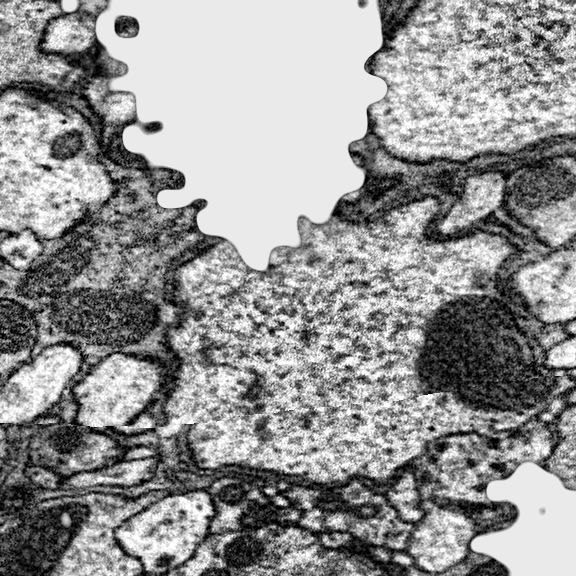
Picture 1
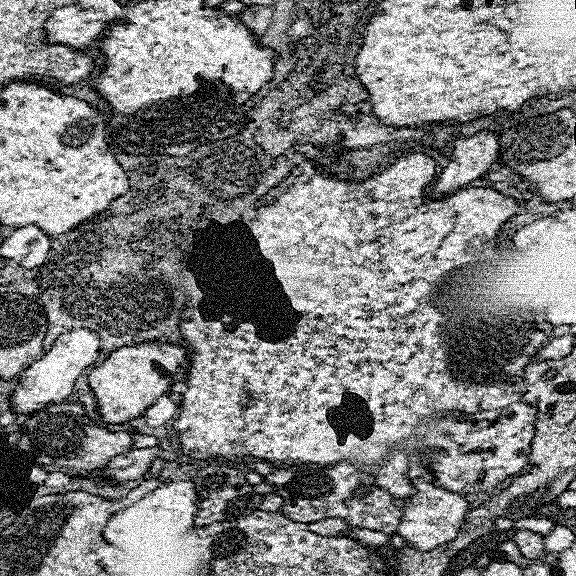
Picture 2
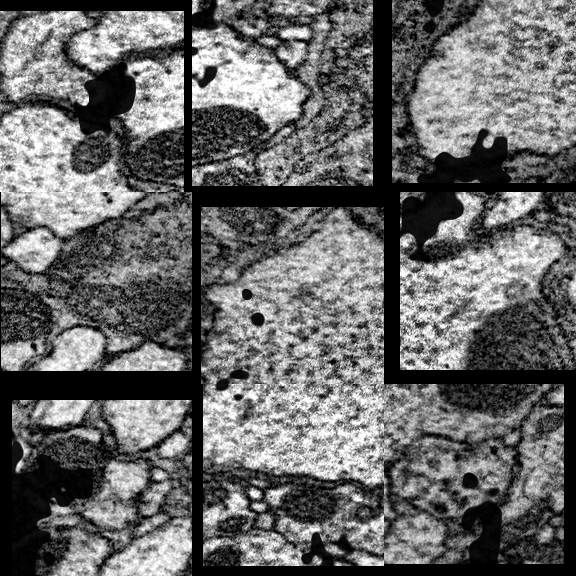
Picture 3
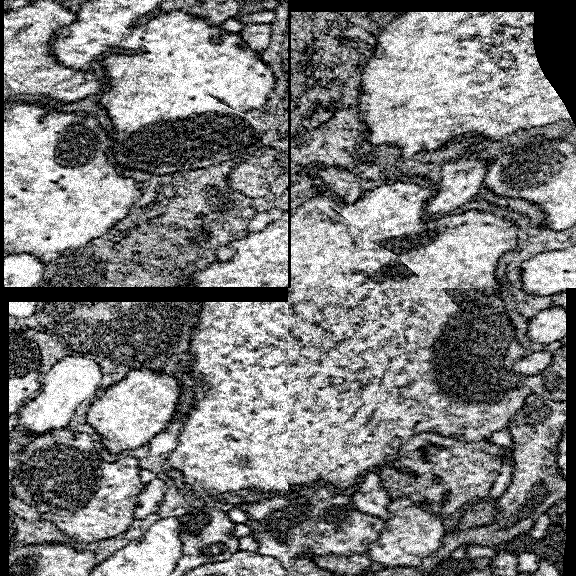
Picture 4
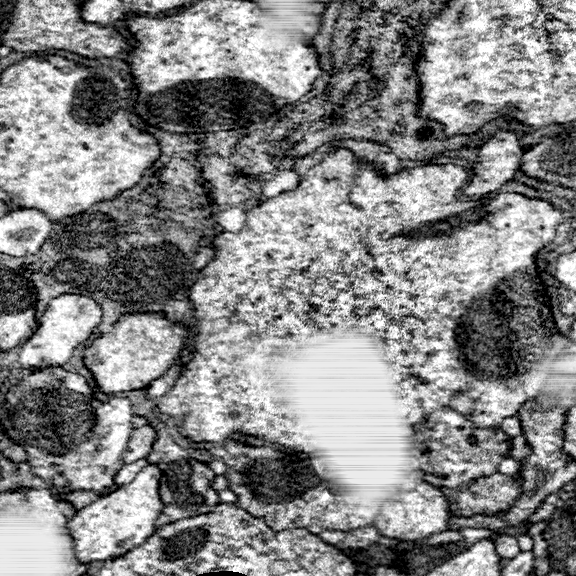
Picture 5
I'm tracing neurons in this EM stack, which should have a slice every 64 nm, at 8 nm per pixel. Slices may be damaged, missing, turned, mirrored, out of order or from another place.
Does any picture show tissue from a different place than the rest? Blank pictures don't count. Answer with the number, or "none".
none

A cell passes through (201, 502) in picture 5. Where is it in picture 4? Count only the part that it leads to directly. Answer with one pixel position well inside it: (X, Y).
(206, 539)

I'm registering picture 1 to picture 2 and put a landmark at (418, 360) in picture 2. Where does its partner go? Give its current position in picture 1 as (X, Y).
(406, 379)

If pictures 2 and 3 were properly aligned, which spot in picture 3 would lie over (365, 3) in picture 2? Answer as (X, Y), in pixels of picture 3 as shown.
(411, 44)

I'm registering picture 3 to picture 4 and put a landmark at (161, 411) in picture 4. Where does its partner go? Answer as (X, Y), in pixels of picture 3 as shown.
(180, 409)

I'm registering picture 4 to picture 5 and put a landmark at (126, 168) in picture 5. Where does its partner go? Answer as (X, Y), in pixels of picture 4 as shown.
(115, 207)

